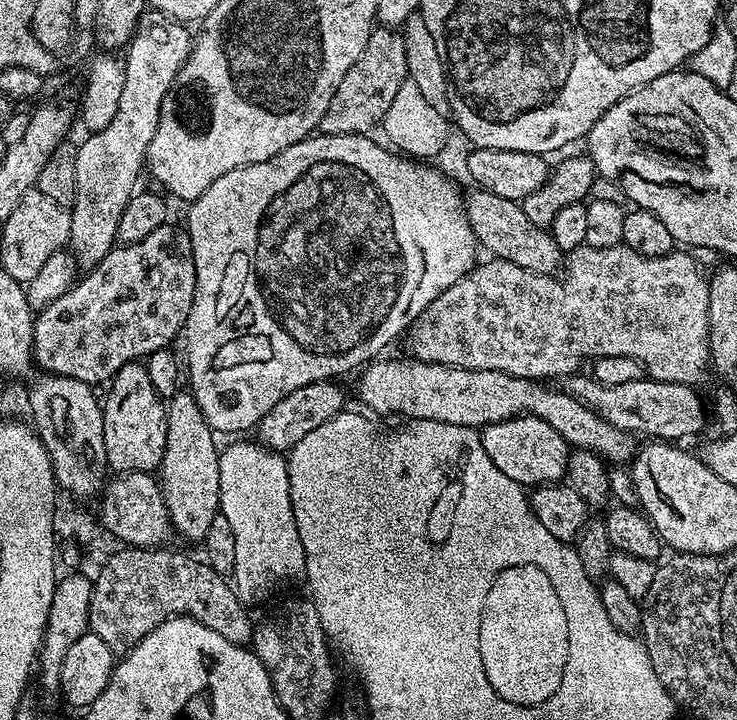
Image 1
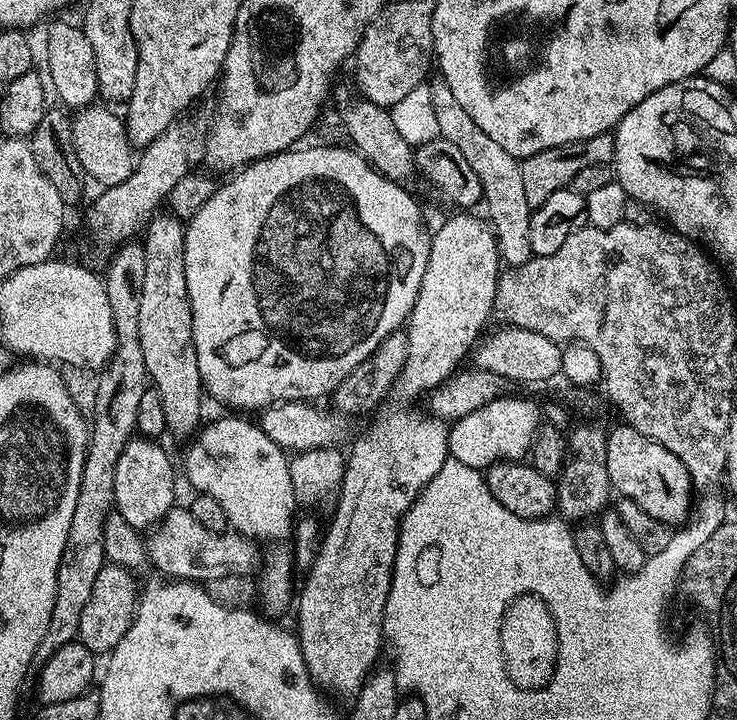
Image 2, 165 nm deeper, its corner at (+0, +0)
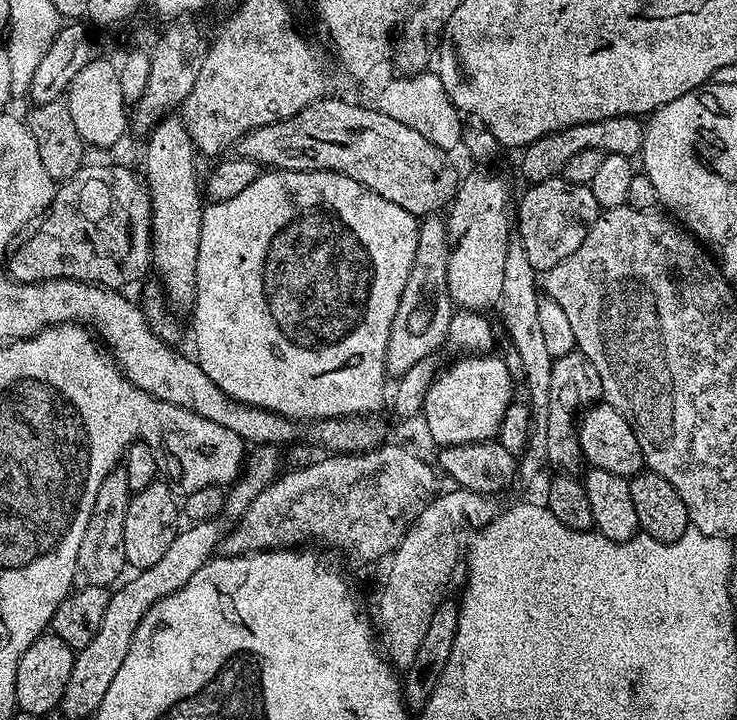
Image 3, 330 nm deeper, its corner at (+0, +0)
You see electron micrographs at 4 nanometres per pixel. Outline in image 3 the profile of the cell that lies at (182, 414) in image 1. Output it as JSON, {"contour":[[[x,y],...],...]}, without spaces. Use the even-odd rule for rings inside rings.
{"contour":[[[169,114],[160,120],[147,134],[148,149],[144,152],[144,172],[148,197],[152,200],[152,268],[157,272],[169,305],[173,309],[191,309],[196,302],[196,267],[198,266],[198,242],[202,238],[202,218],[205,201],[202,199],[202,180],[196,177],[198,153],[179,115]]]}

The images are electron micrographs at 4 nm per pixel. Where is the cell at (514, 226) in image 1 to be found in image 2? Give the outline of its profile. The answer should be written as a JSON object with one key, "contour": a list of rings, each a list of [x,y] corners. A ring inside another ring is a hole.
{"contour":[[[337,83],[333,87],[333,102],[350,138],[349,143],[376,171],[388,180],[405,186],[417,177],[413,145],[406,142],[406,138],[397,130],[389,109],[382,108],[358,95],[350,84],[348,86]]]}

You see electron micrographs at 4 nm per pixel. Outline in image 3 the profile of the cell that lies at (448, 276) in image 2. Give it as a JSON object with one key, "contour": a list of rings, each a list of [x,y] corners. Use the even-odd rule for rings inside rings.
{"contour":[[[472,172],[469,176],[465,175],[460,181],[460,185],[456,187],[456,195],[452,197],[452,203],[447,209],[446,223],[448,225],[448,243],[450,245],[449,261],[446,264],[446,282],[448,283],[448,294],[451,296],[453,305],[459,306],[464,310],[488,310],[491,306],[499,305],[500,295],[502,294],[502,270],[506,270],[506,254],[508,253],[508,245],[510,237],[508,237],[508,228],[510,232],[510,208],[508,212],[508,186],[501,182],[492,174],[486,172]]]}

